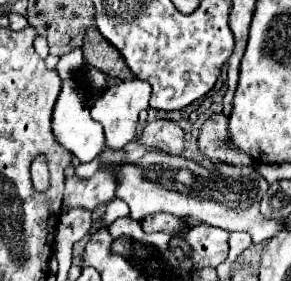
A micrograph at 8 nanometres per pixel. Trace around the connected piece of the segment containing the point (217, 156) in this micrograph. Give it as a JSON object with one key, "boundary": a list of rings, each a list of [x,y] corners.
{"boundary":[[[214,114],[210,116],[198,136],[198,148],[204,156],[208,156],[210,160],[220,160],[220,162],[228,162],[234,166],[250,166],[252,164],[252,156],[240,152],[240,150],[232,150],[228,146],[228,118],[224,114]]]}

